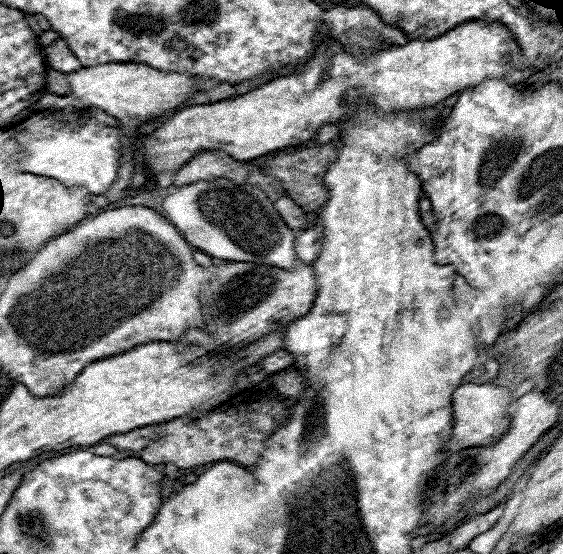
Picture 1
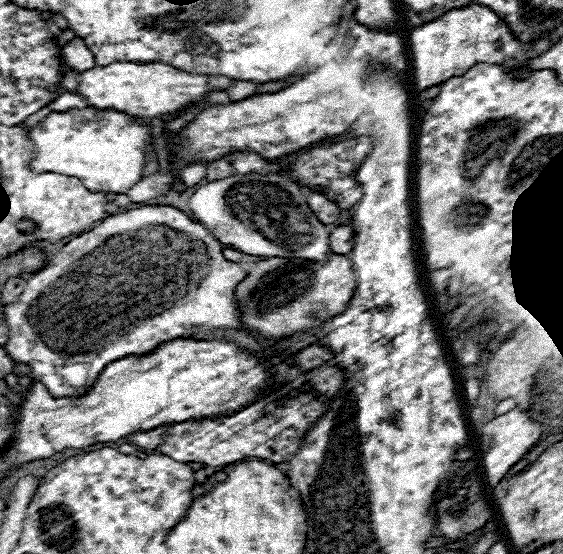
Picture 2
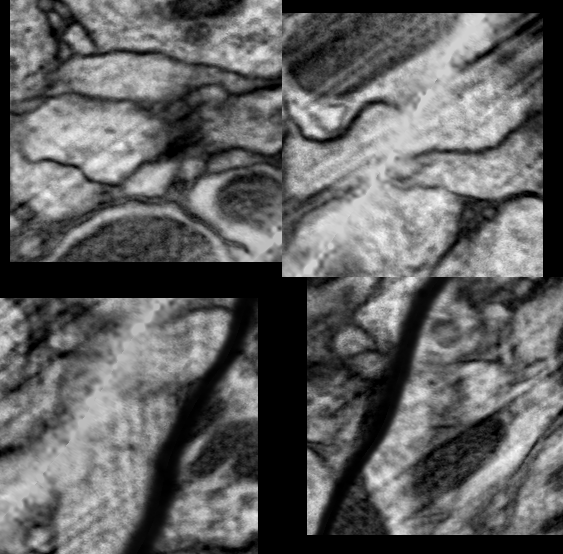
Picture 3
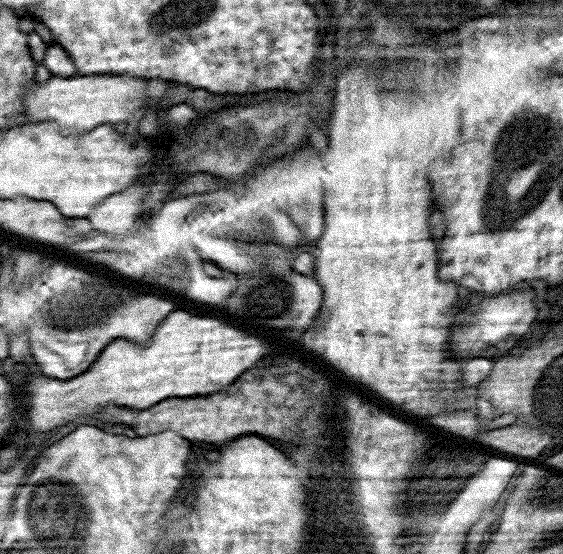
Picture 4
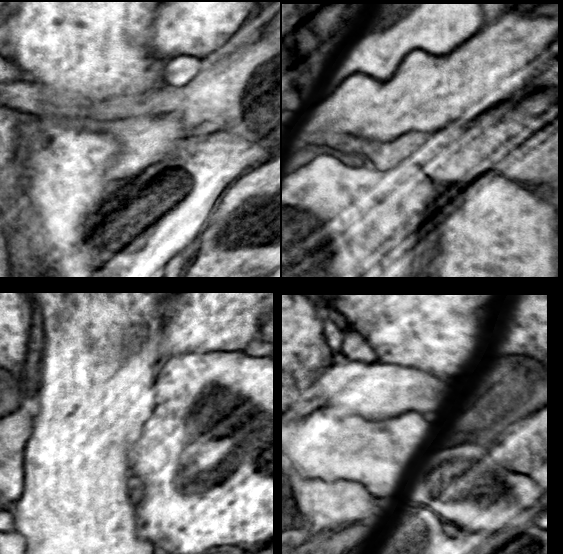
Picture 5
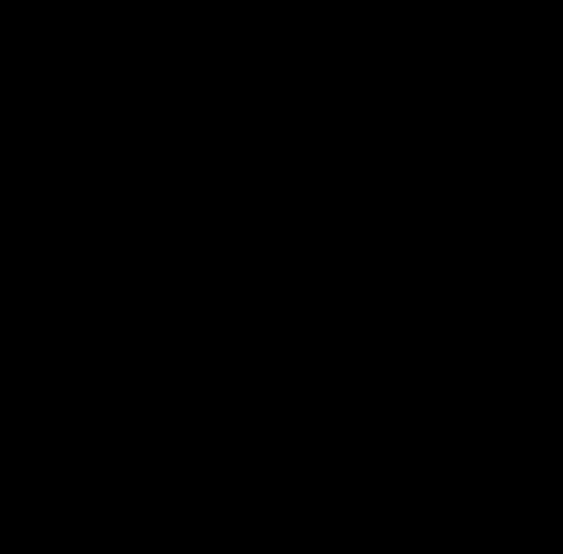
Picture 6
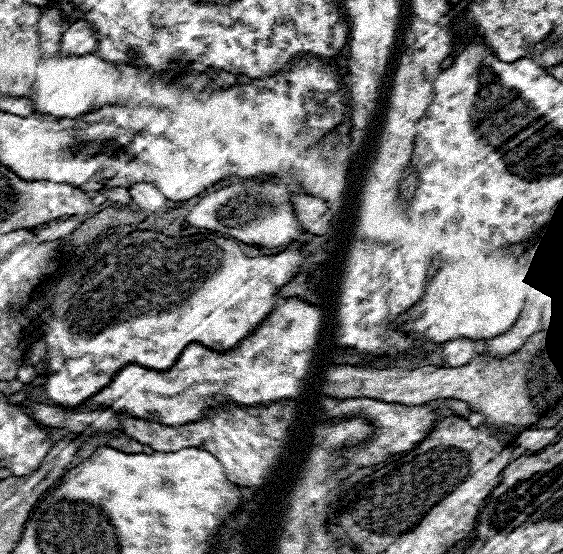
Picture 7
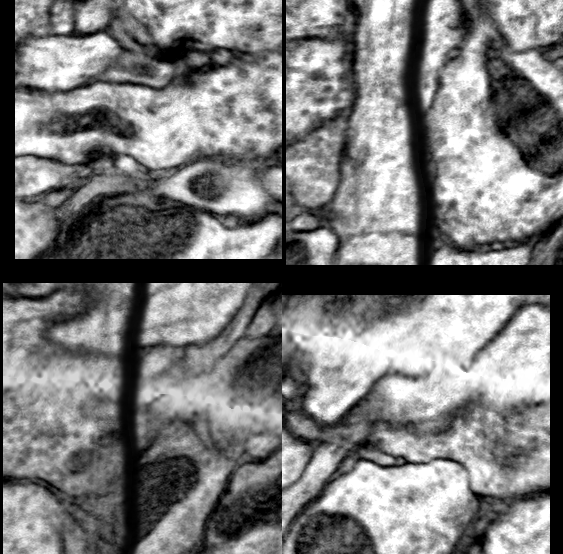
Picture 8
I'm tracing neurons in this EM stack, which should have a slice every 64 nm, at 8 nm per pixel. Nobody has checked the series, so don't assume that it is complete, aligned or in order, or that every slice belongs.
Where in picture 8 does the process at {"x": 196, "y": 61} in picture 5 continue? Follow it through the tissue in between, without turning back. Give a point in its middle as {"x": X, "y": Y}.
{"x": 156, "y": 363}

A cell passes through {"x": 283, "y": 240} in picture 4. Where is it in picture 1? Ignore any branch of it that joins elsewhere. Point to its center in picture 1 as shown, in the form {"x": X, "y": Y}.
{"x": 296, "y": 217}

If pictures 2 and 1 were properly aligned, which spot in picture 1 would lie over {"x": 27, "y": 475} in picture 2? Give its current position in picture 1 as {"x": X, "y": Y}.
{"x": 4, "y": 476}

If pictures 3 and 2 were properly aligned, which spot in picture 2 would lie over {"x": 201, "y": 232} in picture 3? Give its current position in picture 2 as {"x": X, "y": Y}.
{"x": 201, "y": 238}

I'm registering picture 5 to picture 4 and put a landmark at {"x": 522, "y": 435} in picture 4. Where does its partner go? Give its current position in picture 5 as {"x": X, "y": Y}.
{"x": 230, "y": 141}

